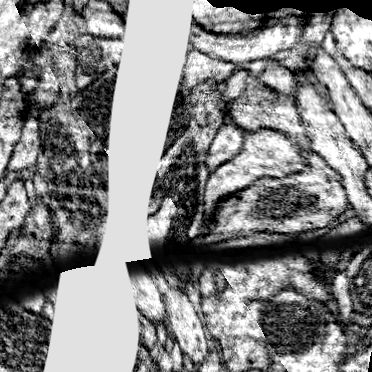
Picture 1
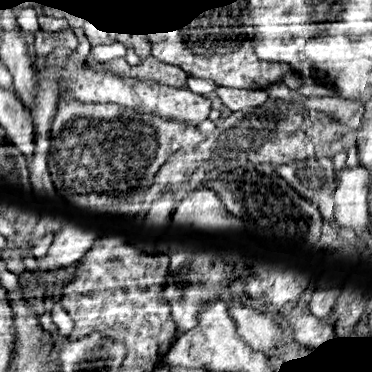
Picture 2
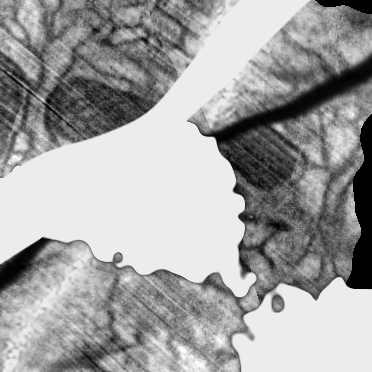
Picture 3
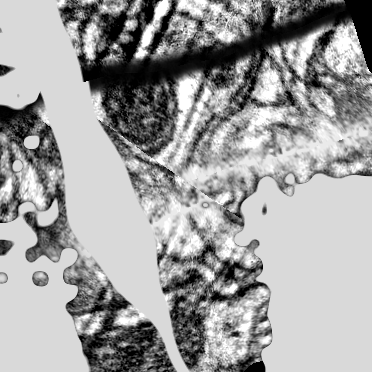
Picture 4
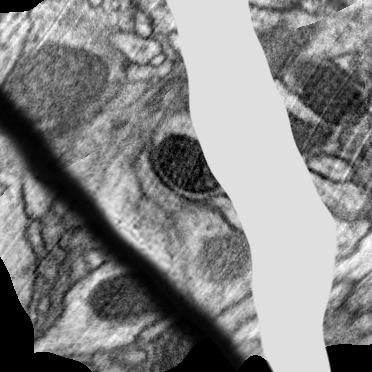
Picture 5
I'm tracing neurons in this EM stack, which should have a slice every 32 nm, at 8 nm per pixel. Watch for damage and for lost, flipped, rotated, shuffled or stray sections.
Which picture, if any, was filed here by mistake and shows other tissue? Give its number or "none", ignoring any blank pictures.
none

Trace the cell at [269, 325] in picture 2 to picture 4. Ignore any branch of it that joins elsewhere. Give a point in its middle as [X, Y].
[268, 83]

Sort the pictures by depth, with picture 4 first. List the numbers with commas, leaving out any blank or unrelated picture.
4, 5, 1, 3, 2

